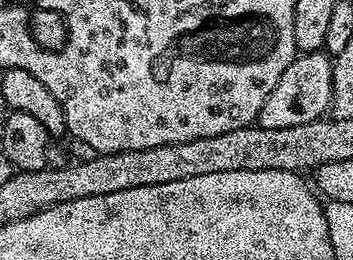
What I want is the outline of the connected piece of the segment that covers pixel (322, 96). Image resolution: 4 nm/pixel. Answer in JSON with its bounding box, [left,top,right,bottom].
[256,51,333,127]

